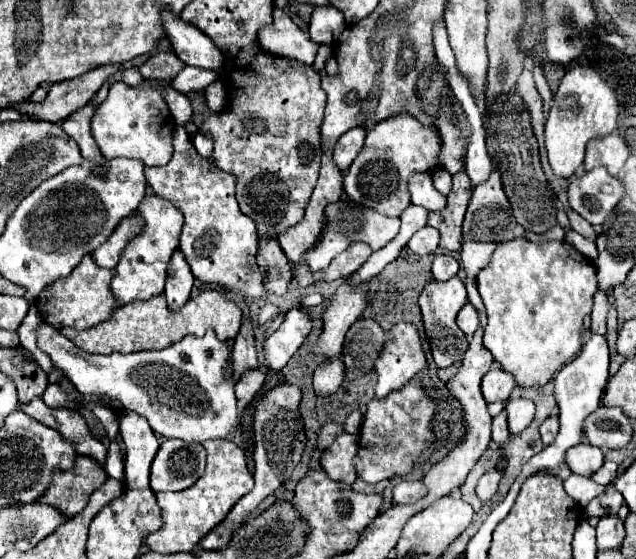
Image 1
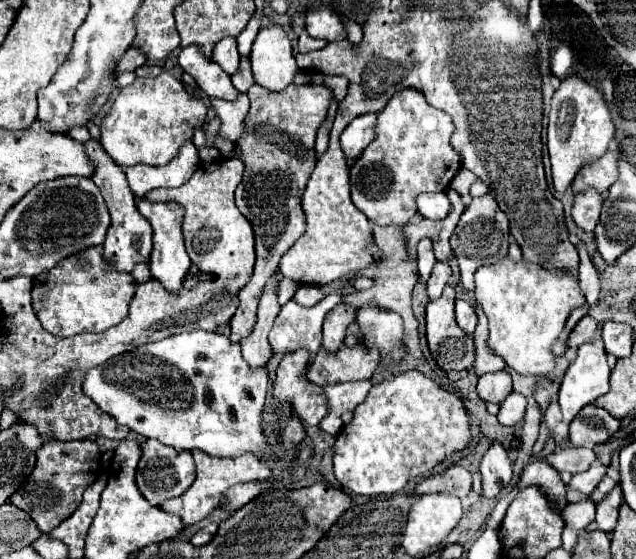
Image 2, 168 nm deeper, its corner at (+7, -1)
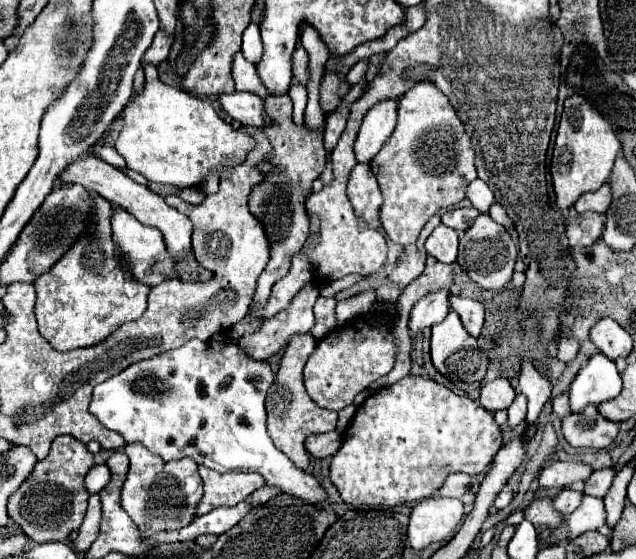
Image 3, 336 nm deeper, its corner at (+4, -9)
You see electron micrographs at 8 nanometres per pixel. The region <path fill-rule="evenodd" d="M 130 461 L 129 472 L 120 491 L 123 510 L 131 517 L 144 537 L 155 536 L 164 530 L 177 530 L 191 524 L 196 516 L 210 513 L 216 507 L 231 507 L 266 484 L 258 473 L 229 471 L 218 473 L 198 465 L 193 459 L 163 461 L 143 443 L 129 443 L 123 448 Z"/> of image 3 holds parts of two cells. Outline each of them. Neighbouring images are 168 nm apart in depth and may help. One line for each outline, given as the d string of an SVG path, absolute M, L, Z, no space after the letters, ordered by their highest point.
M129 443L123 448L130 461L129 472L120 491L123 510L131 517L144 537L155 536L164 530L177 530L196 519L196 507L204 493L204 485L198 473L198 463L184 458L163 461L143 443Z
M198 465L198 473L204 485L204 493L197 504L196 516L208 514L216 507L237 505L266 484L264 477L258 473L218 473L204 465Z

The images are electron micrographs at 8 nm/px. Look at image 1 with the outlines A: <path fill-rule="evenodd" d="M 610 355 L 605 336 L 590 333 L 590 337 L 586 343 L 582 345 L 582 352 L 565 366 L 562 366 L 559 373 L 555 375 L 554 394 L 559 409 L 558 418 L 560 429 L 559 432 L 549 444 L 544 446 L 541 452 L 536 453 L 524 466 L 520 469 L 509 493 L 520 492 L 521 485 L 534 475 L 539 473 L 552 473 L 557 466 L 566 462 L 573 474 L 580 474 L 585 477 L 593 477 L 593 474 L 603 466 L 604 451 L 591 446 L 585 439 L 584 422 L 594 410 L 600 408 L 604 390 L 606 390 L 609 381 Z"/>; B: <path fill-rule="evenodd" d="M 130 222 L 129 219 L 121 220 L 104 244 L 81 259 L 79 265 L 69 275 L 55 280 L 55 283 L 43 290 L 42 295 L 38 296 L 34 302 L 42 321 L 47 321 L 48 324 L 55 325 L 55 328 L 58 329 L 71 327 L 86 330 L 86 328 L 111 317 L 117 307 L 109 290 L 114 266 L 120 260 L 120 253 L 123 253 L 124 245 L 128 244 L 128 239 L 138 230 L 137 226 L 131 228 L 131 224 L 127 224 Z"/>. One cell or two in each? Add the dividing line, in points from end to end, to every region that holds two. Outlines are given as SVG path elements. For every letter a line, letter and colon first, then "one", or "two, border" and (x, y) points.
A: two, border (585, 440), (572, 446), (565, 453), (565, 461)
B: two, border (90, 254), (95, 264), (100, 267), (113, 269)

